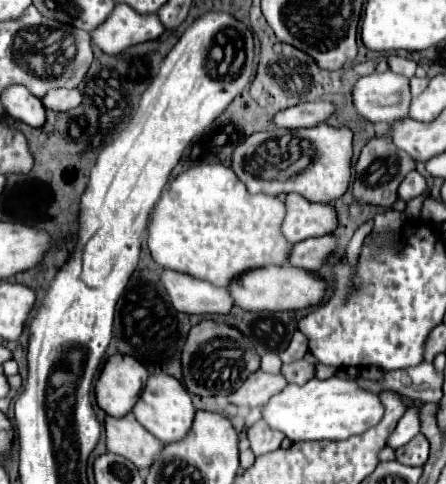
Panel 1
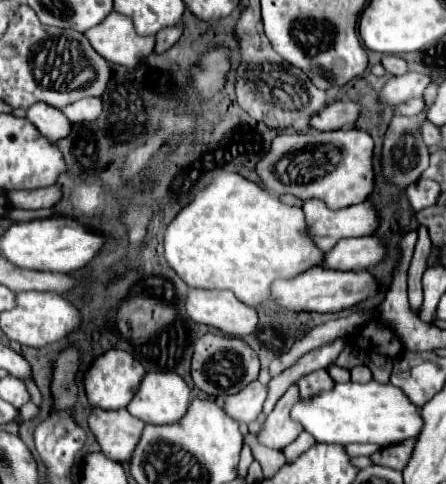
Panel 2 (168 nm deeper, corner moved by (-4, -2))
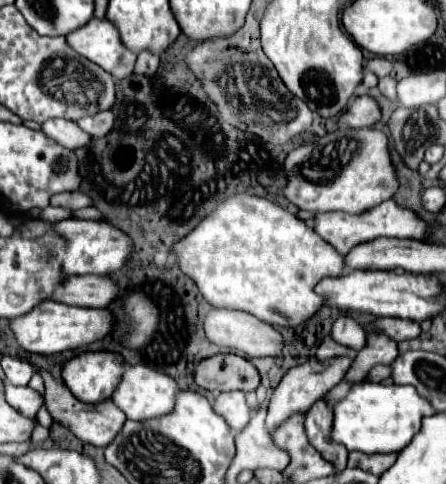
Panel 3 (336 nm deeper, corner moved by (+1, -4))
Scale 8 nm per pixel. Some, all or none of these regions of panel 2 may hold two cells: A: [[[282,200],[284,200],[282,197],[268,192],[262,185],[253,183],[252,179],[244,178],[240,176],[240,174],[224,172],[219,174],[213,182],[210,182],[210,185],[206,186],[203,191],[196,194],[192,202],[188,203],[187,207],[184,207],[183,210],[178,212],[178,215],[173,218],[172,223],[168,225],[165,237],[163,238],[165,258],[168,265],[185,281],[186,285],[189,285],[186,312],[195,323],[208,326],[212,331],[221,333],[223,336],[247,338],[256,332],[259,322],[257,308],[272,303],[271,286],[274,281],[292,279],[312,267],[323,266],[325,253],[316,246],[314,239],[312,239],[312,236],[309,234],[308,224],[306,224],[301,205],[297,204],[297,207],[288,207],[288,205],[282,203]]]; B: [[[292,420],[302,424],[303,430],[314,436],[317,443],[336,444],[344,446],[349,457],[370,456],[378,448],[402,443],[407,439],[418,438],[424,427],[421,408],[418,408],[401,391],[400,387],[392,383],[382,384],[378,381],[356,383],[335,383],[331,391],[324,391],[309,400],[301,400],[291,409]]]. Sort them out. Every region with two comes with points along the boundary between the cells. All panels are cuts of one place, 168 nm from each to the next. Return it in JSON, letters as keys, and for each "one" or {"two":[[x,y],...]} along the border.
{"A":{"two":[[189,288],[227,289],[245,304],[256,308]]},"B":{"two":[[344,446],[348,443],[372,443],[379,447]]}}

